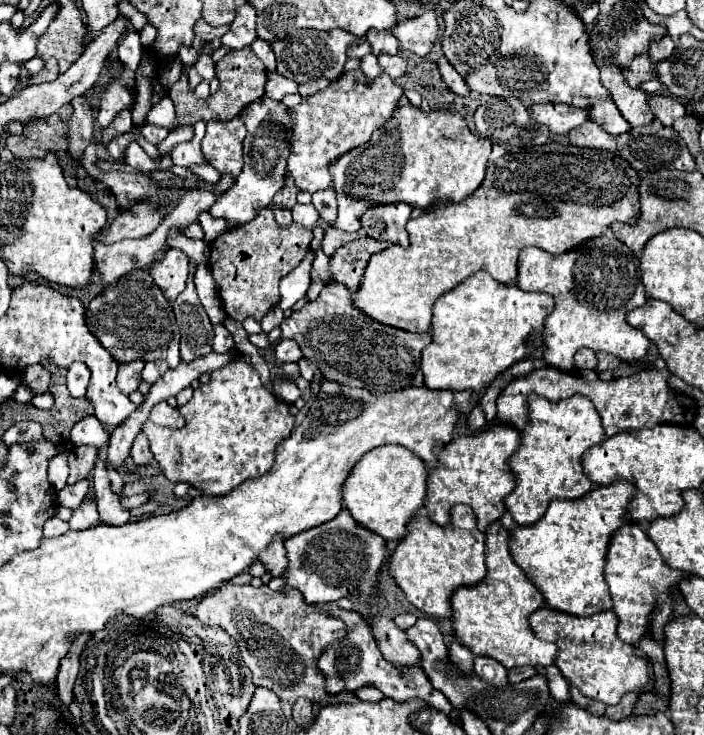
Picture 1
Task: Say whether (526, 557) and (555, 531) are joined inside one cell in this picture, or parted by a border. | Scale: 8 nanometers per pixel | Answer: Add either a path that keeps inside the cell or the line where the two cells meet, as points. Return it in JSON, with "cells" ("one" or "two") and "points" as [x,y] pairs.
{"cells":"one","points":[[527,554]]}

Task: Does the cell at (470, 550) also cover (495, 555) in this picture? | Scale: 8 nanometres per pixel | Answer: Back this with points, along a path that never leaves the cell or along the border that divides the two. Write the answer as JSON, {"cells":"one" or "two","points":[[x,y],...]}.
{"cells":"two","points":[[450,618],[452,614],[450,597],[452,597],[454,591],[463,586],[479,583],[487,573],[485,532]]}

